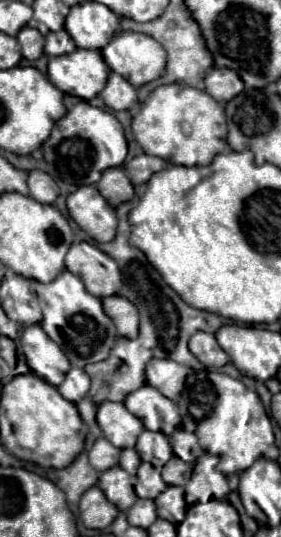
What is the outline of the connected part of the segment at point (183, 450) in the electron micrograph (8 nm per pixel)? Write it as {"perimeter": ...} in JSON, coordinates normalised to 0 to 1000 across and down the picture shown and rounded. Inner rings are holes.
{"perimeter":[[[630,797],[630,801],[601,812],[601,823],[609,823],[609,834],[616,834],[623,849],[637,849],[651,860],[687,864],[687,860],[722,845],[722,834],[708,831],[701,812],[694,812],[687,804],[651,801],[651,797]]]}

